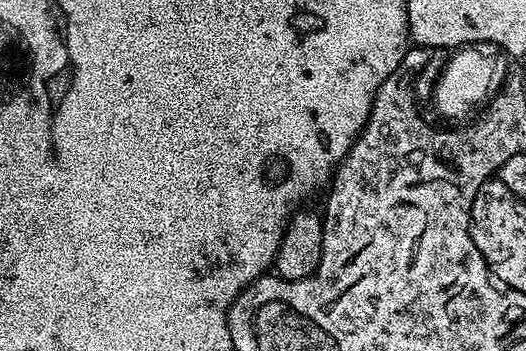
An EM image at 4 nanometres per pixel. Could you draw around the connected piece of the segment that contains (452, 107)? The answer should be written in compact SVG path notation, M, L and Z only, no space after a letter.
M470 42L457 47L451 54L452 58L443 68L434 86L432 100L440 115L462 122L470 112L475 113L497 94L510 72L510 57L498 45L487 42Z

